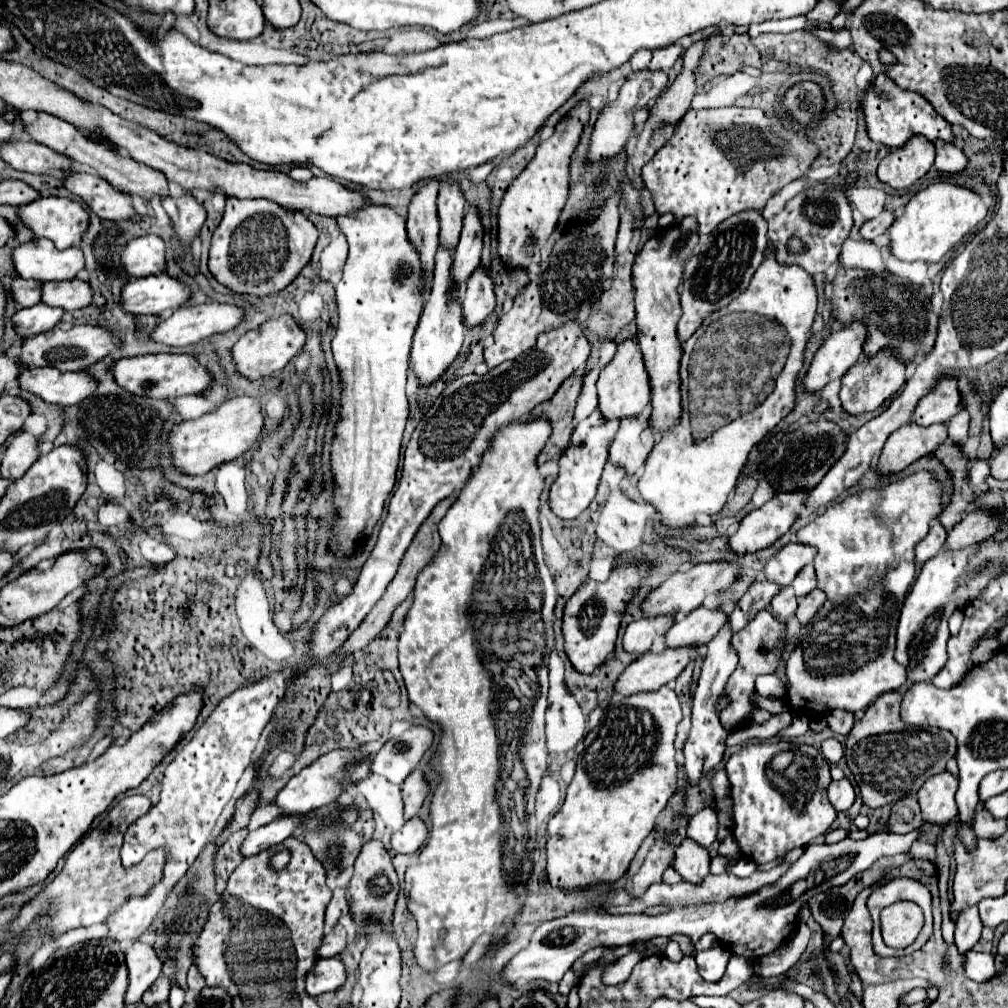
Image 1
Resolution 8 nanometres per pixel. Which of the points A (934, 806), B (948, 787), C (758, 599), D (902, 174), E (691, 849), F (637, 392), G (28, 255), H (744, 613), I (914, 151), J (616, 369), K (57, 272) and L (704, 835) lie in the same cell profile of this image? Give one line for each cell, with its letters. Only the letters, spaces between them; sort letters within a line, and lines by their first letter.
A B
C H
D I
E
F J
G K
L

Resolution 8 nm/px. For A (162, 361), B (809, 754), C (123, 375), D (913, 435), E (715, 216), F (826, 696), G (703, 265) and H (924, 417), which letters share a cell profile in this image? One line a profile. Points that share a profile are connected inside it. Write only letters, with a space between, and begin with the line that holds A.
A C
B
D
E
F
G
H

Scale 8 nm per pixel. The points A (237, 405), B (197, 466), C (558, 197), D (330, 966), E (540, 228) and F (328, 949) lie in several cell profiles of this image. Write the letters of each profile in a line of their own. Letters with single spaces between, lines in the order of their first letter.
A B
C E
D
F

